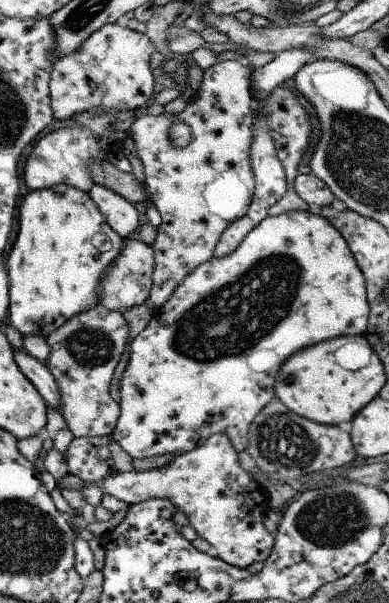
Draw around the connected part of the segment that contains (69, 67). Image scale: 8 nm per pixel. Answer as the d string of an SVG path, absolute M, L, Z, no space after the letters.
M107 23L92 33L79 51L57 59L51 70L49 91L53 117L59 121L74 119L77 113L99 107L103 111L136 110L147 106L155 80L149 66L155 47L145 33Z

